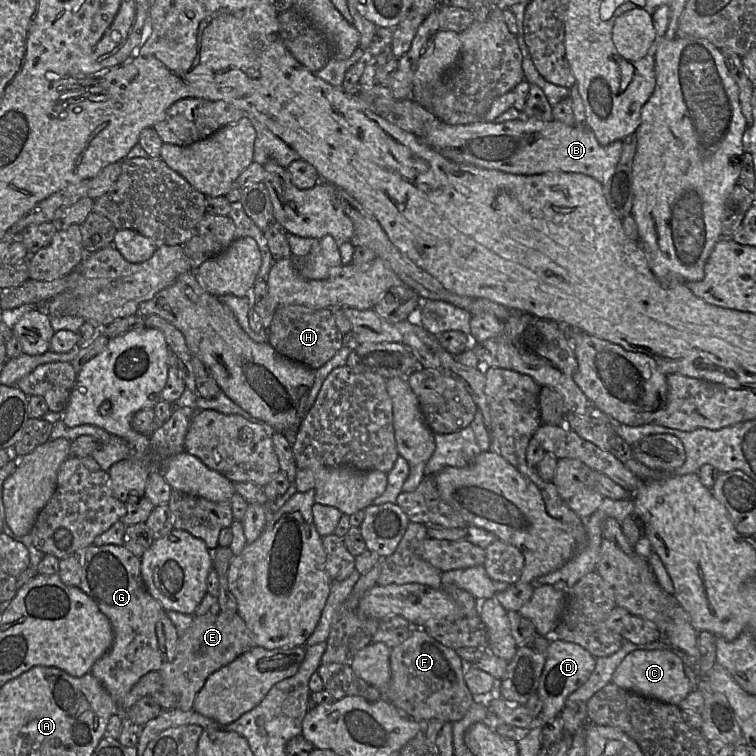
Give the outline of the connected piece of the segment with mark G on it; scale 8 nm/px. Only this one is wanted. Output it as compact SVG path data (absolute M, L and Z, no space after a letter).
M124 545L88 546L60 559L58 574L62 582L80 588L109 618L114 641L91 669L118 706L141 677L159 671L163 658L156 634L157 621L165 615L162 605L149 593L141 575L141 560Z

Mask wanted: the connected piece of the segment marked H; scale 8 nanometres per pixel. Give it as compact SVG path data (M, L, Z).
M286 305L275 310L269 327L268 341L281 355L316 370L343 347L343 334L336 325L332 309Z

